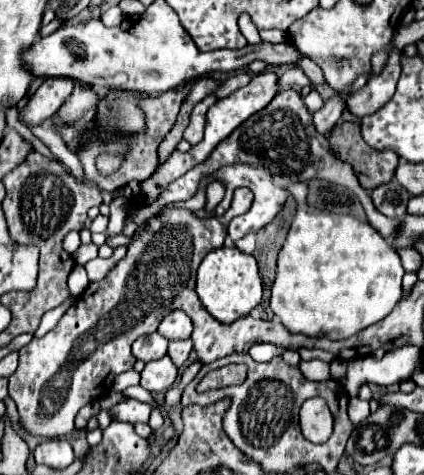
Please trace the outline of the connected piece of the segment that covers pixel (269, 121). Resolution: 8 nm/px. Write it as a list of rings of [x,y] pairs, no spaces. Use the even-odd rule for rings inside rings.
[[[281,89],[273,101],[261,109],[259,113],[251,115],[243,125],[239,125],[221,145],[217,145],[217,149],[209,155],[207,161],[203,161],[201,165],[193,167],[189,173],[185,173],[183,177],[179,177],[177,181],[173,181],[169,185],[169,189],[165,189],[165,193],[161,195],[161,201],[157,201],[157,205],[153,205],[153,209],[145,209],[145,213],[137,213],[137,221],[133,221],[133,229],[123,229],[125,235],[131,235],[135,231],[135,227],[151,217],[151,213],[159,211],[163,205],[171,203],[171,201],[185,201],[185,199],[191,199],[197,195],[197,189],[199,189],[199,181],[203,181],[205,177],[213,175],[217,169],[225,167],[225,165],[235,165],[235,163],[245,163],[245,165],[259,165],[259,167],[265,167],[265,169],[271,169],[273,175],[287,175],[291,177],[293,181],[311,181],[315,177],[319,179],[325,179],[325,181],[331,181],[331,183],[337,183],[337,185],[343,185],[347,189],[351,189],[365,213],[367,213],[367,221],[383,235],[383,237],[393,237],[393,233],[397,231],[397,221],[377,213],[369,193],[359,185],[353,169],[341,161],[329,141],[319,135],[313,127],[313,117],[311,113],[307,111],[303,99],[301,99],[301,93],[297,89]]]

